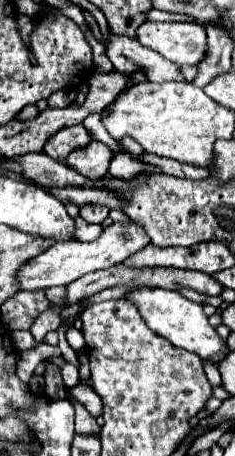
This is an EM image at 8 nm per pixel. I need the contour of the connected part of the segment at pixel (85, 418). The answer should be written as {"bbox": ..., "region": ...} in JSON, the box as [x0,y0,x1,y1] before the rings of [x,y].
{"bbox":[68,396,100,436],"region":[[[68,396],[68,400],[72,400],[72,404],[76,408],[76,434],[84,434],[84,436],[100,434],[100,426],[96,422],[96,418],[80,402],[76,402],[74,398]]]}

